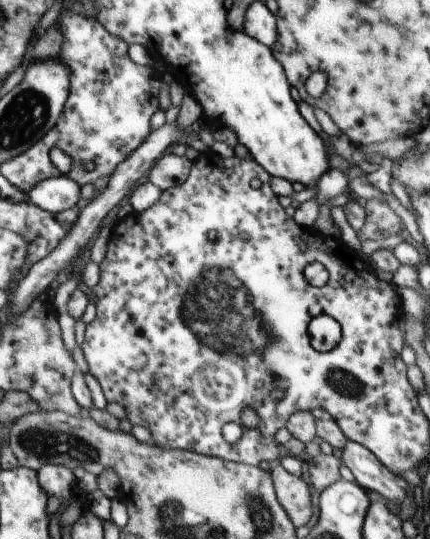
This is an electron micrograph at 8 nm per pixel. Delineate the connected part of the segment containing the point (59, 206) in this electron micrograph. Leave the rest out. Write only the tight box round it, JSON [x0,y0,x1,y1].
[26,175,81,213]

